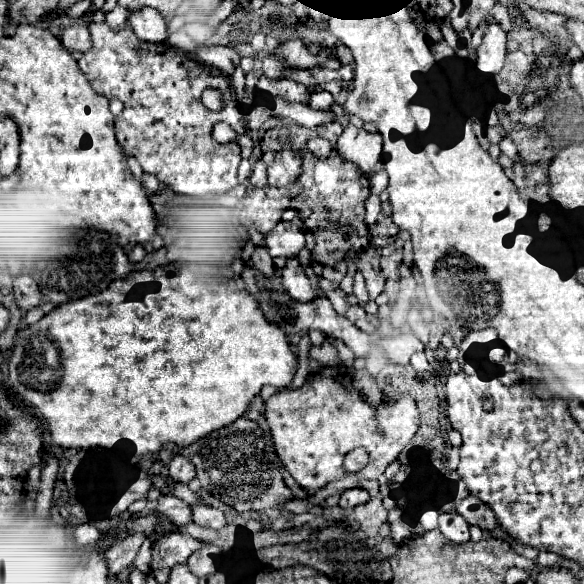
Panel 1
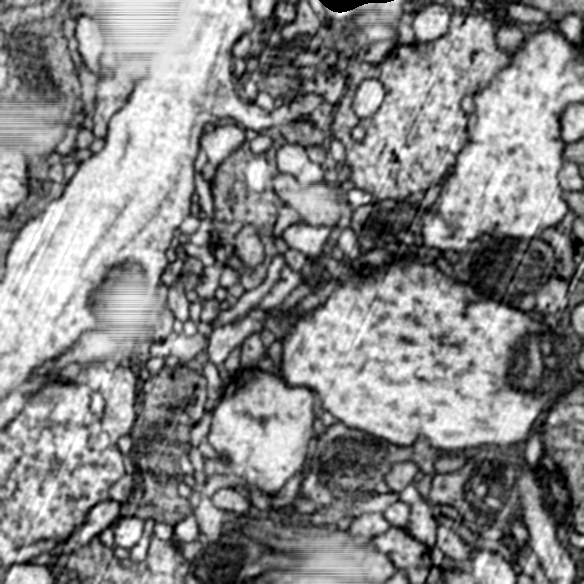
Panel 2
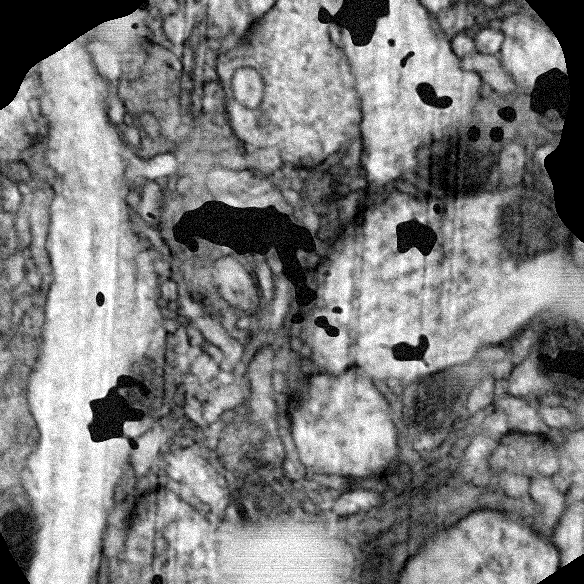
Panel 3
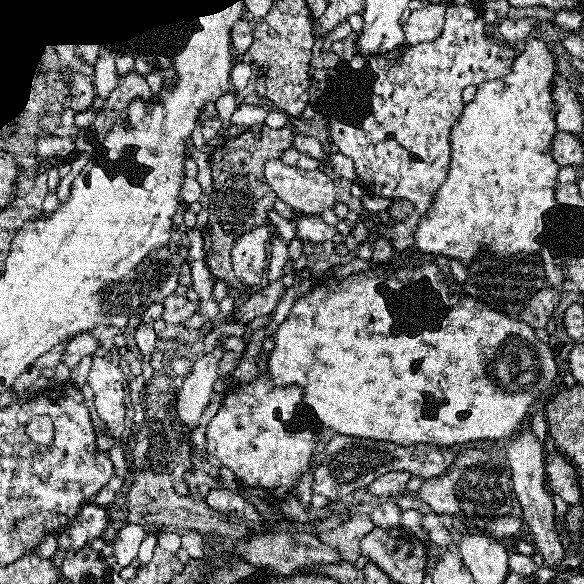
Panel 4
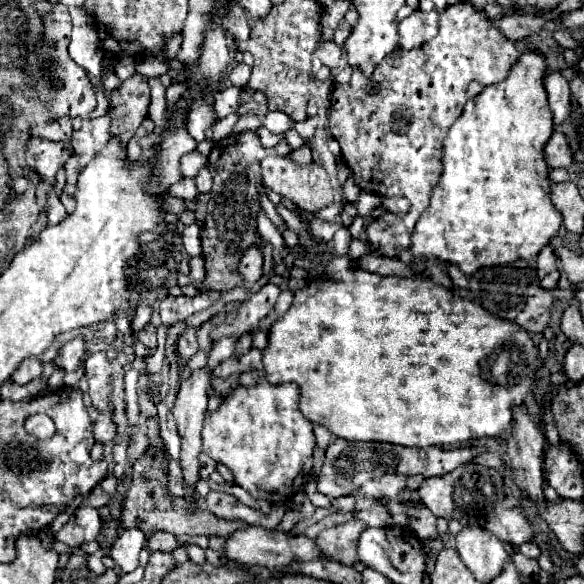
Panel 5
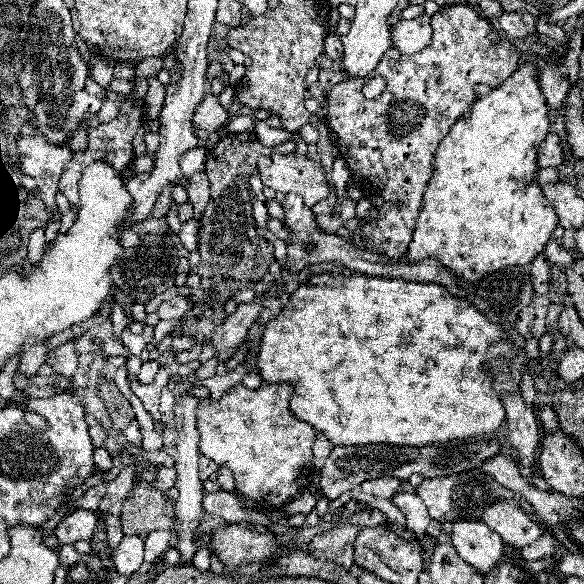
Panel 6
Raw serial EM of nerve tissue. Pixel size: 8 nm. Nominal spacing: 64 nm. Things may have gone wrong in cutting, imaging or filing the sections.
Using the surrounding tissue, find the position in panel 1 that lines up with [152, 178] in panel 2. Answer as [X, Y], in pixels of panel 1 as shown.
[431, 178]

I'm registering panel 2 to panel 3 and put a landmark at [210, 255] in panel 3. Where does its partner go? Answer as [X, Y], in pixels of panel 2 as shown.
[243, 217]

